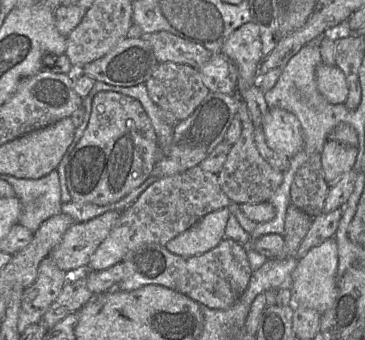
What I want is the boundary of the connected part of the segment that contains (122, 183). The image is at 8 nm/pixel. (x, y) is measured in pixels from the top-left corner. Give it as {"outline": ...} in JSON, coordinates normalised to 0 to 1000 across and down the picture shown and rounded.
{"outline":[[[277,268],[252,300],[241,371],[181,485],[195,588],[293,603],[386,547],[430,474],[430,403],[386,303],[340,276]]]}

